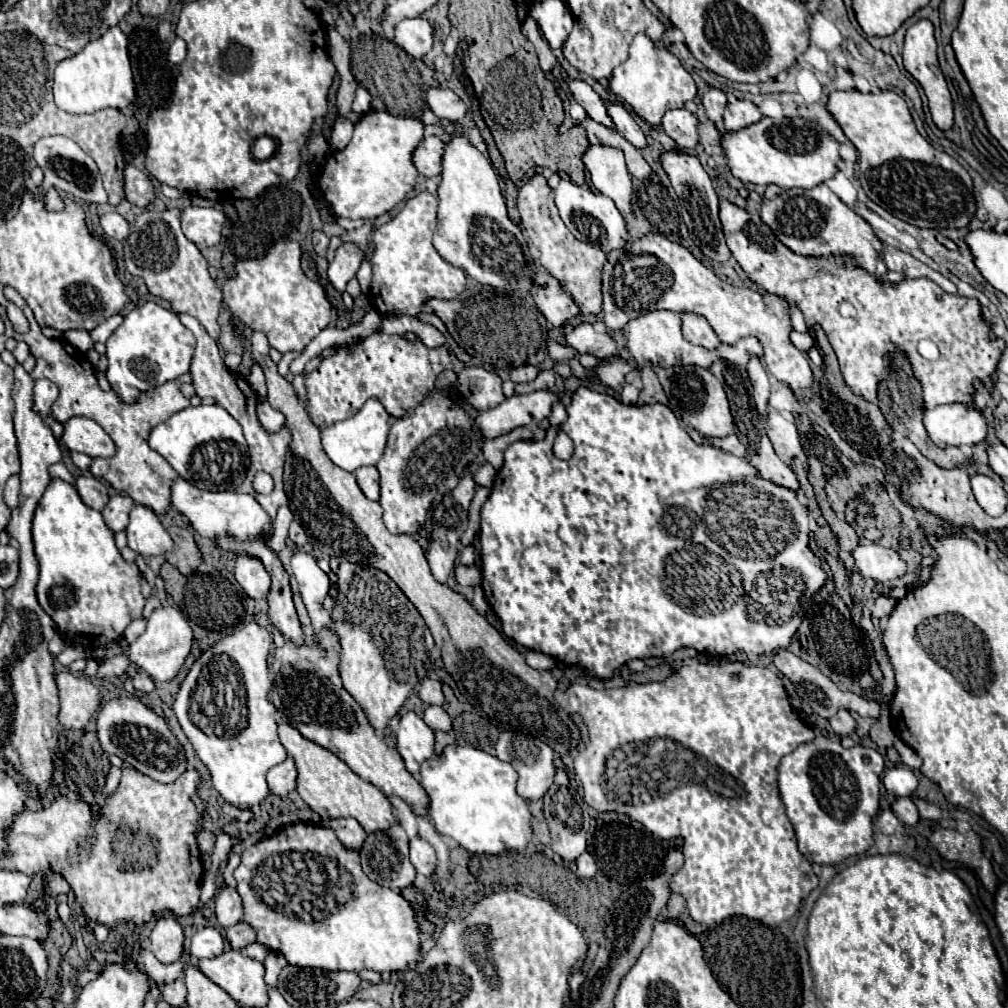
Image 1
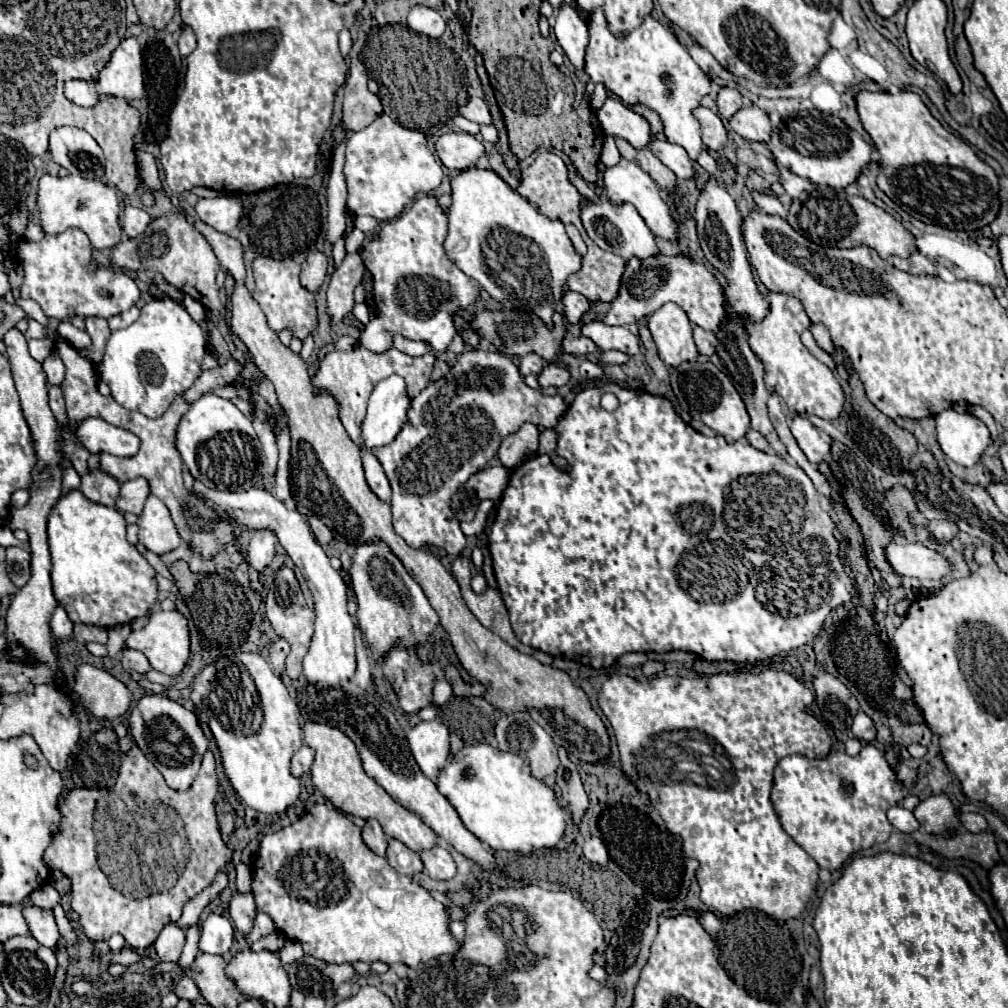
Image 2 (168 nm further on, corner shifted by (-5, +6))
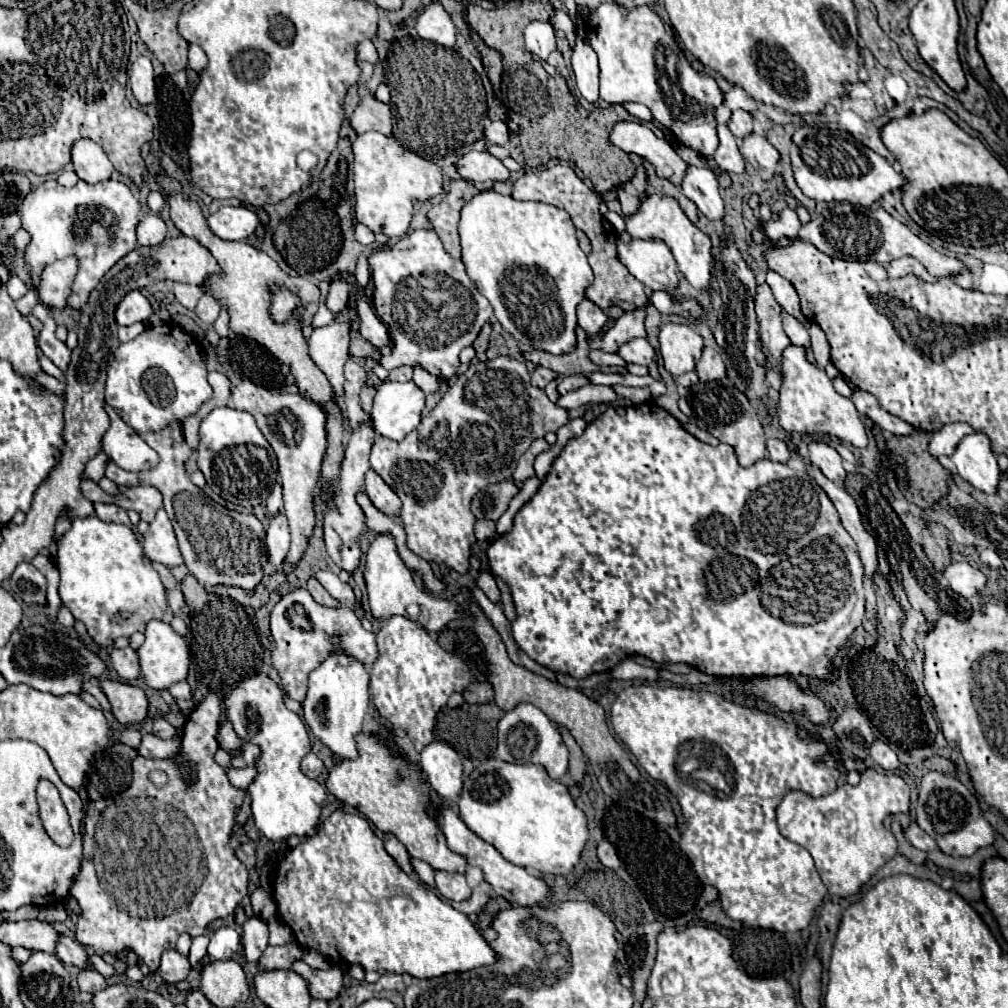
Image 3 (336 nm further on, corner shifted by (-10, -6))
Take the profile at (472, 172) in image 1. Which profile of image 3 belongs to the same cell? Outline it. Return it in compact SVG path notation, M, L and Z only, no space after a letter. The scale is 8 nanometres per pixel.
M493 189L477 193L463 209L459 219L461 261L469 279L477 285L479 293L489 299L495 317L521 345L521 349L543 349L553 355L571 353L575 349L575 309L585 297L585 289L593 283L593 271L587 255L579 249L575 225L559 207L535 201L517 201Z

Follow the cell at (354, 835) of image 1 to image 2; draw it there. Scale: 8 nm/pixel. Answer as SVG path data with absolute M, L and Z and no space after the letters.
M368 819L366 825L364 825L364 831L362 831L362 837L364 837L364 843L380 857L384 857L386 853L386 847L388 847L388 837L386 833L382 831L380 823L376 819Z

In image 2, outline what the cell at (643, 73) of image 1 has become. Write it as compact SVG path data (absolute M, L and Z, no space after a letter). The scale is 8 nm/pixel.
M594 9L588 29L590 43L586 51L586 73L592 83L602 83L626 105L642 103L654 109L664 123L668 141L682 145L688 155L696 159L704 145L700 139L700 123L692 111L700 107L700 99L710 93L710 77L700 69L686 47L652 15L646 15L644 21L630 33L614 37L602 9Z

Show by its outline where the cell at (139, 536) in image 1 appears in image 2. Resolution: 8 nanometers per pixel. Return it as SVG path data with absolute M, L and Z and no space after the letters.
M154 495L148 497L146 507L138 519L138 541L152 553L162 555L180 547L182 539L172 523L168 507Z

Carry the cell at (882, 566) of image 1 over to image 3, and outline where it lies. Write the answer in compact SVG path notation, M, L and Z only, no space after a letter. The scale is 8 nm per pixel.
M949 563L941 571L941 577L943 577L945 587L959 593L961 597L981 595L985 581L987 581L985 575L969 563Z

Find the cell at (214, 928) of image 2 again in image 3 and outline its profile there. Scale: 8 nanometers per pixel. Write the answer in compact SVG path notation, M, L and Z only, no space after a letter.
M219 927L217 931L213 931L209 947L207 947L207 955L211 961L219 961L219 959L233 959L239 951L239 943L241 937L235 929L231 927Z

